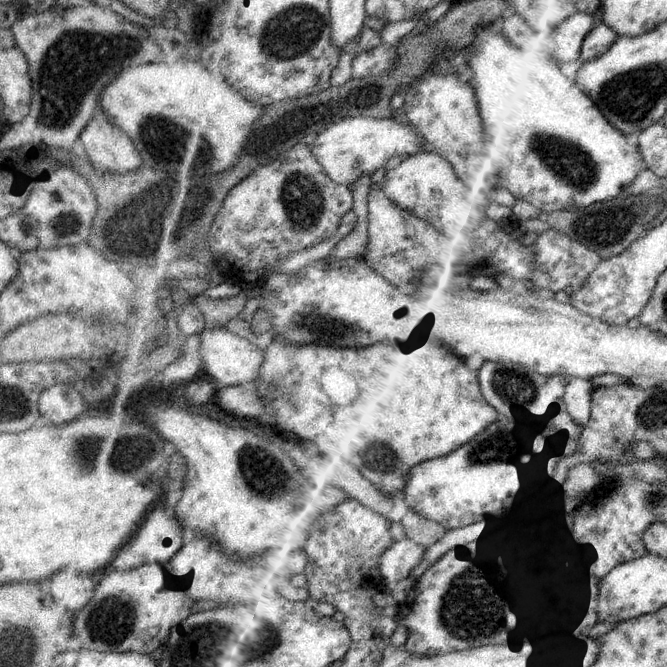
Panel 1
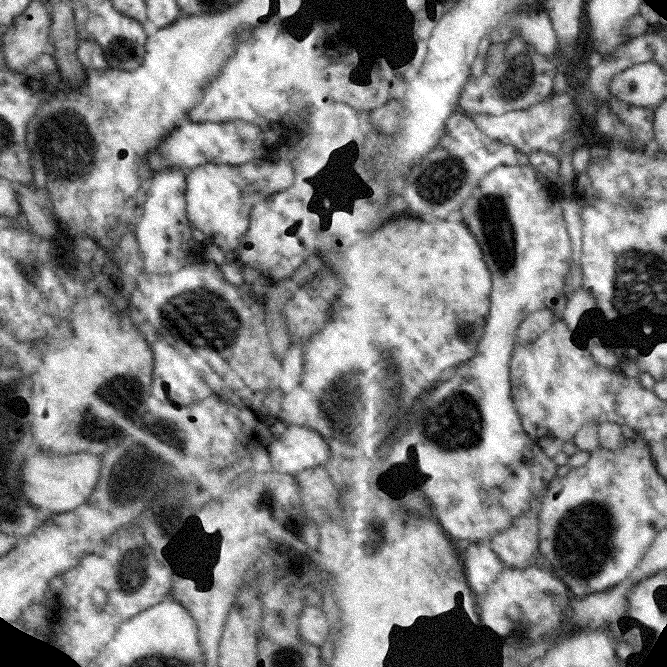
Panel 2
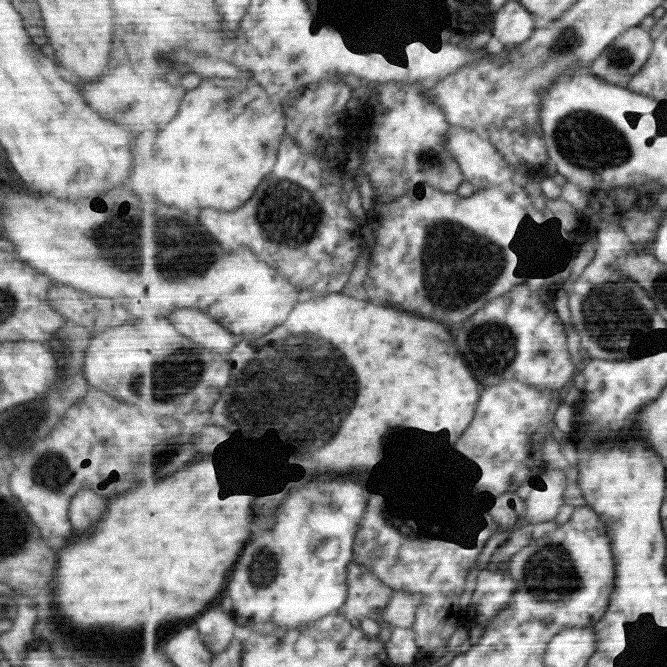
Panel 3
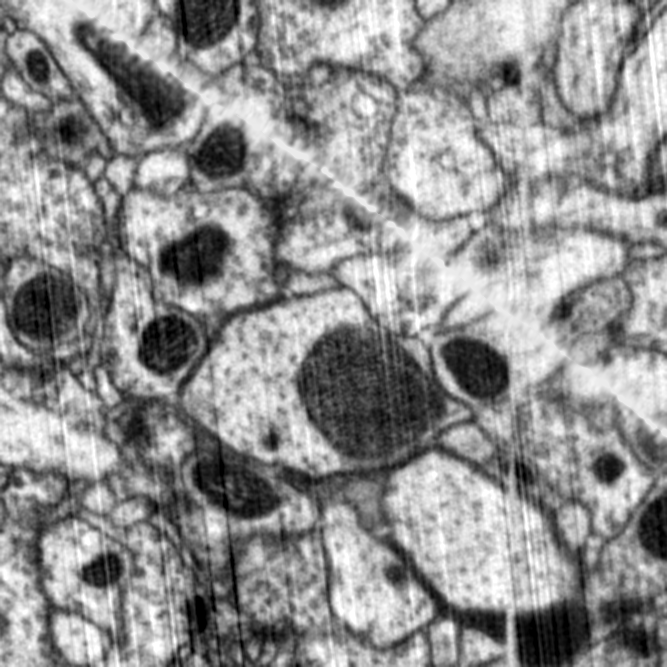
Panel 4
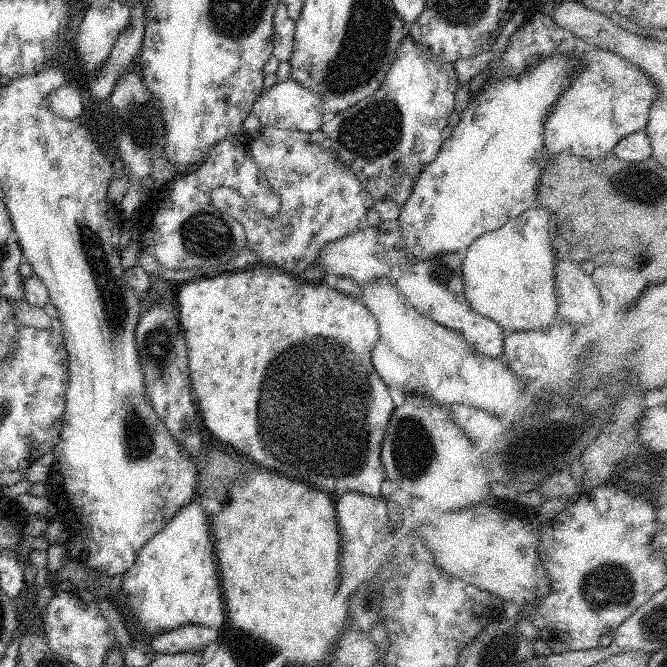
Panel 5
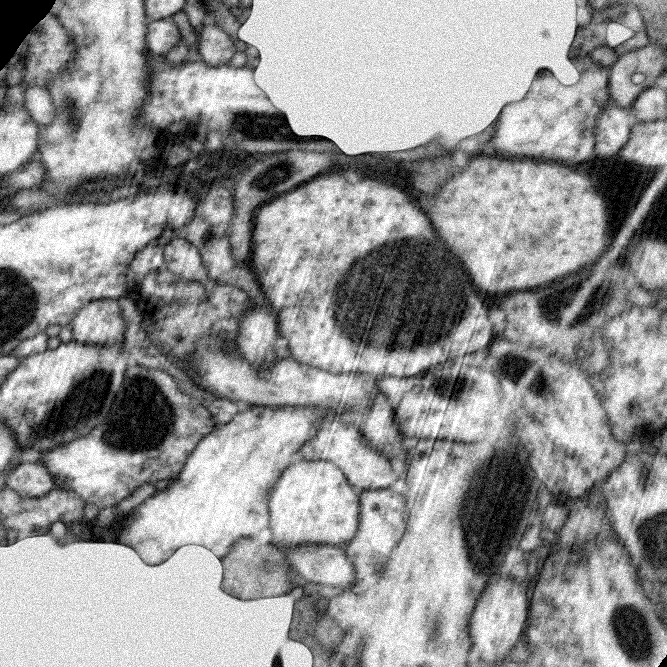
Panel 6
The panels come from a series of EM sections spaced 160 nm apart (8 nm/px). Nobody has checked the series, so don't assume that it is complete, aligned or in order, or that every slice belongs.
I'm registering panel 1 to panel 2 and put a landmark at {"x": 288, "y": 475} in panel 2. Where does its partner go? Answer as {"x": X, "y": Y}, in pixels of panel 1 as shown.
{"x": 190, "y": 341}

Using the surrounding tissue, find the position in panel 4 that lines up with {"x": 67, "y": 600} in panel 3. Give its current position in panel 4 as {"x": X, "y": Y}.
{"x": 592, "y": 595}

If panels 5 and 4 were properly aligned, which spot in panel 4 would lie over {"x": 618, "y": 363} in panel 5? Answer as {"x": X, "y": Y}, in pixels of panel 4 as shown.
{"x": 568, "y": 164}

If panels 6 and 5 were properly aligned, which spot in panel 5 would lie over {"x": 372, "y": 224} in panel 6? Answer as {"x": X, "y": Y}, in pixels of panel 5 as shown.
{"x": 234, "y": 395}

